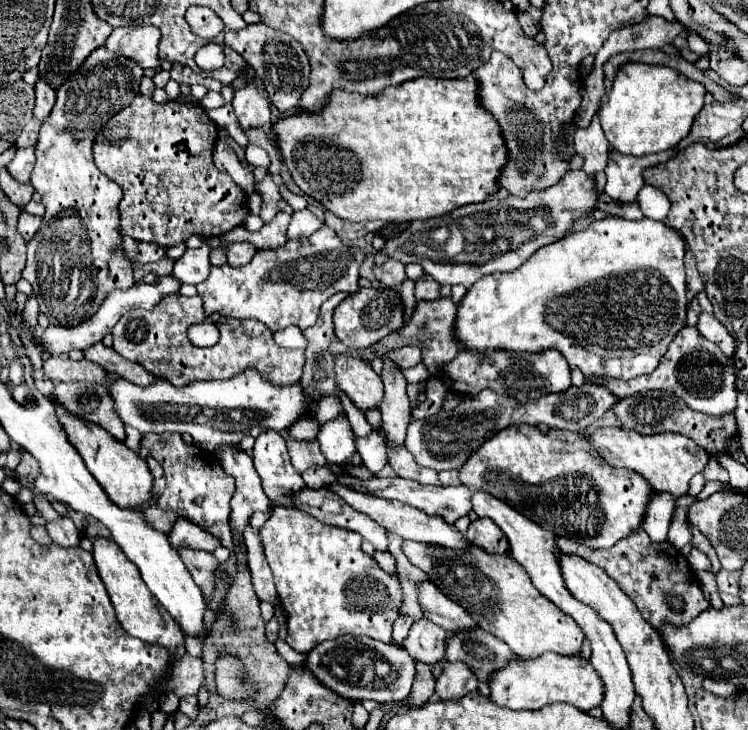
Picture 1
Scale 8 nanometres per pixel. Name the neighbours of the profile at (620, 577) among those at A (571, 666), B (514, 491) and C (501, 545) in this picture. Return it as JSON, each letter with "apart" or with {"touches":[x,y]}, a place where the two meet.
{"A":"apart","B":{"touches":[611,546]},"C":"apart"}

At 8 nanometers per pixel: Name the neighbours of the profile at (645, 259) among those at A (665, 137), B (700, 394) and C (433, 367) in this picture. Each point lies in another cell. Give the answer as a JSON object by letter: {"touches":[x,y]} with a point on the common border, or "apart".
{"A":"apart","B":{"touches":[642,375]},"C":{"touches":[452,329]}}

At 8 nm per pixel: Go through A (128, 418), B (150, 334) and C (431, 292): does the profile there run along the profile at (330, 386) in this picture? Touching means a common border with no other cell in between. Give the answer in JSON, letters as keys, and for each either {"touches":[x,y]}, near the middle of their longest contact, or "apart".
{"A":{"touches":[309,398]},"B":{"touches":[301,364]},"C":"apart"}

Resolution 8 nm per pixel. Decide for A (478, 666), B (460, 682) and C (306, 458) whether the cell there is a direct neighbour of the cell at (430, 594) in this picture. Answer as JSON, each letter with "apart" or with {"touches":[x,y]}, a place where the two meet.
{"A":{"touches":[463,629]},"B":"apart","C":"apart"}

